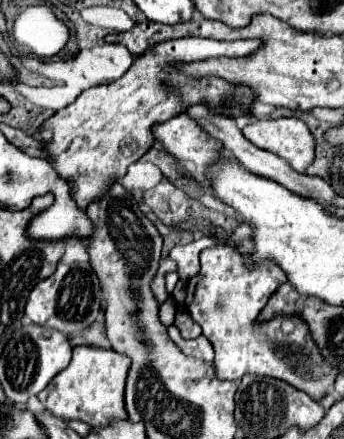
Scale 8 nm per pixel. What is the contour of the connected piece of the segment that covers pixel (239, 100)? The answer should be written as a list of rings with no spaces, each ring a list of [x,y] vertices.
[[[184,37],[160,43],[156,51],[136,57],[134,65],[120,79],[82,91],[76,101],[46,119],[36,133],[52,133],[52,139],[44,141],[42,149],[48,153],[46,161],[54,167],[54,171],[68,181],[74,203],[80,209],[86,209],[90,203],[102,199],[108,189],[124,177],[128,165],[138,161],[150,149],[154,143],[150,133],[152,125],[168,121],[172,115],[182,113],[188,105],[202,101],[228,117],[246,113],[252,105],[252,95],[248,95],[244,87],[232,87],[222,79],[184,79],[172,63],[220,55],[248,55],[256,49],[256,45],[260,45],[260,41],[216,41],[202,37]]]

